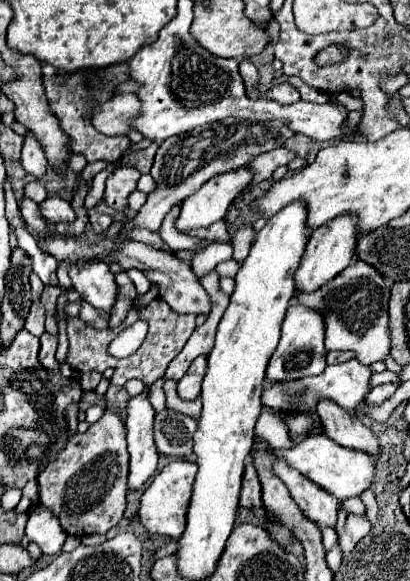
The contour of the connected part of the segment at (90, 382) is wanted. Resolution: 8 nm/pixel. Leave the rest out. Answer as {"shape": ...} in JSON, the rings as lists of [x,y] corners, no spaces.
{"shape":[[[76,371],[76,373],[78,373],[78,379],[80,379],[80,387],[84,391],[96,389],[96,385],[102,379],[102,373],[98,373],[98,371]]]}

